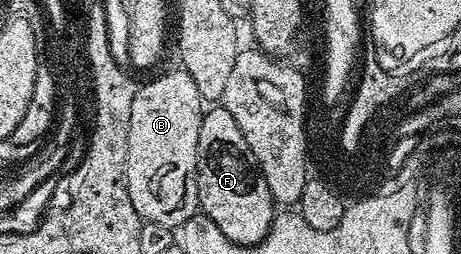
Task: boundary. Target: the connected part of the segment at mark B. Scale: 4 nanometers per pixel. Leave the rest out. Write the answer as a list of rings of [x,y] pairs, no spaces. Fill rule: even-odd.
[[[183,70],[156,76],[149,84],[141,83],[130,106],[130,130],[128,131],[128,161],[124,176],[128,179],[130,202],[138,210],[141,221],[158,226],[179,229],[186,218],[197,215],[200,192],[196,188],[196,151],[198,130],[206,111],[194,86],[194,78]]]

